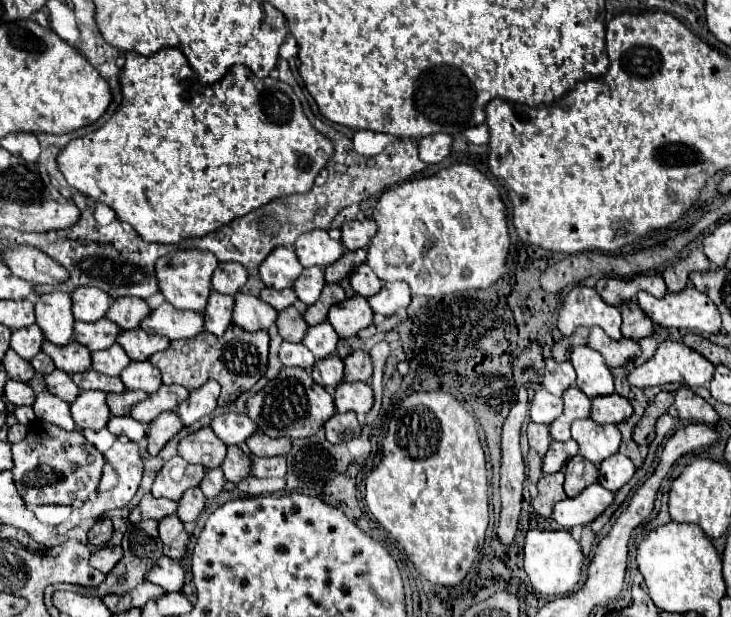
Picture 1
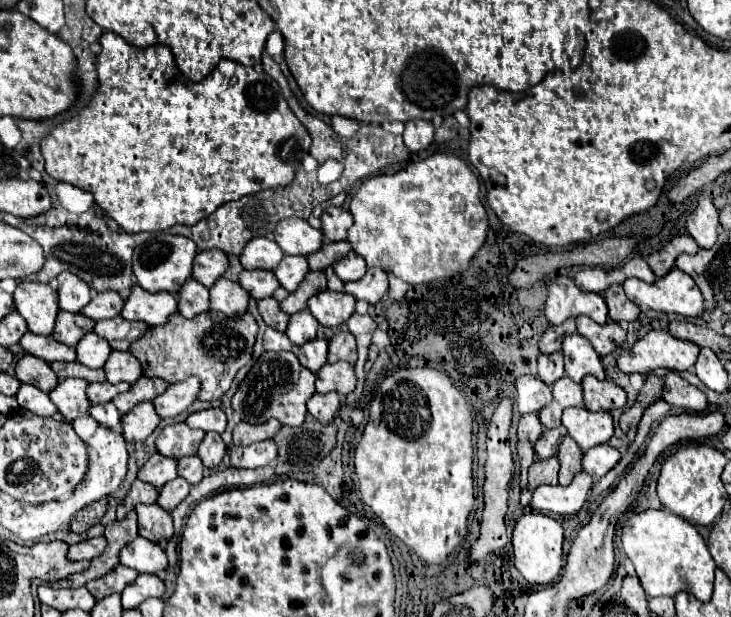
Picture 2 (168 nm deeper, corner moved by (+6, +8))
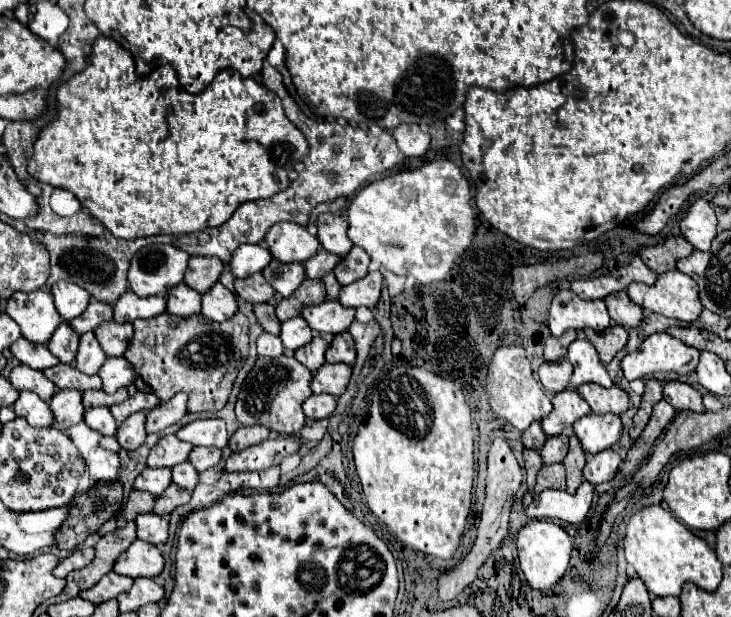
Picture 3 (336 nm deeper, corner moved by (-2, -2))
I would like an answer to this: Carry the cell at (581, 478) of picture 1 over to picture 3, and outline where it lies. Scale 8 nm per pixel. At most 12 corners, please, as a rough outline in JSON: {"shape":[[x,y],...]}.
{"shape":[[576,434],[564,458],[568,492],[582,484],[586,456]]}

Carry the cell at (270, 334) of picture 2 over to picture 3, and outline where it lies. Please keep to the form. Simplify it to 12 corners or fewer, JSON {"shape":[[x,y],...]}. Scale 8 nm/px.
{"shape":[[268,332],[256,340],[260,356],[280,356],[280,338]]}

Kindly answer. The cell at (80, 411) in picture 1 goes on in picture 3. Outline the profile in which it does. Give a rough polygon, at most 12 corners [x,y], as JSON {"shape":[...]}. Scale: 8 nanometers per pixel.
{"shape":[[58,390],[52,414],[62,428],[84,420],[80,390]]}

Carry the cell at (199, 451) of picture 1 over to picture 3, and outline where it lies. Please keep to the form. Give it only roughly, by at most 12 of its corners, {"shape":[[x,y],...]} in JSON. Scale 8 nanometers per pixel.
{"shape":[[174,434],[150,450],[150,468],[172,468],[188,460],[192,446]]}

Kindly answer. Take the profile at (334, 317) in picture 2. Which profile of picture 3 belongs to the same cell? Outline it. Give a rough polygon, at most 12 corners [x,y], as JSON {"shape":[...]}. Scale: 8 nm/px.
{"shape":[[338,300],[304,306],[300,316],[320,334],[348,330],[354,308]]}

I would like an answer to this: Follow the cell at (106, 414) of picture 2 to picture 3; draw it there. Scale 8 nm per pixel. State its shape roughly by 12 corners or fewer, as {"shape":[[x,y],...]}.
{"shape":[[108,408],[86,410],[86,424],[102,436],[114,436],[118,424]]}

